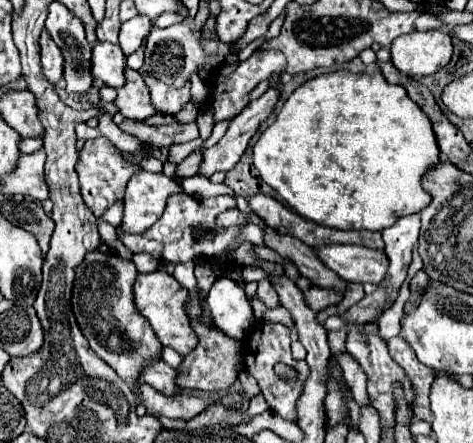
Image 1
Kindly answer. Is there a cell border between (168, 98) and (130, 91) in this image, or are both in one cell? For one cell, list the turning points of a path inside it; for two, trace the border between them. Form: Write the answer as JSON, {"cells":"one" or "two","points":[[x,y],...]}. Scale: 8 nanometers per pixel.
{"cells":"two","points":[[143,78],[144,83],[148,86],[150,92],[152,105],[157,110],[157,113]]}

